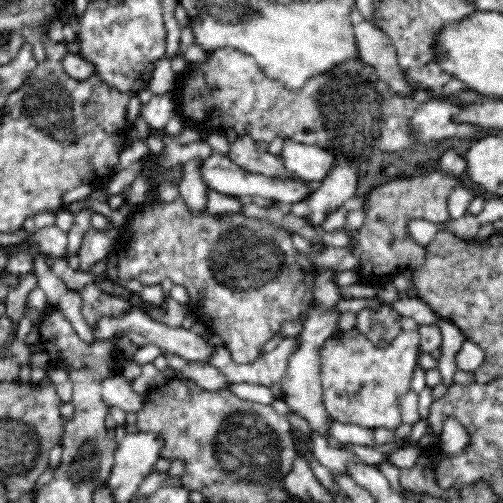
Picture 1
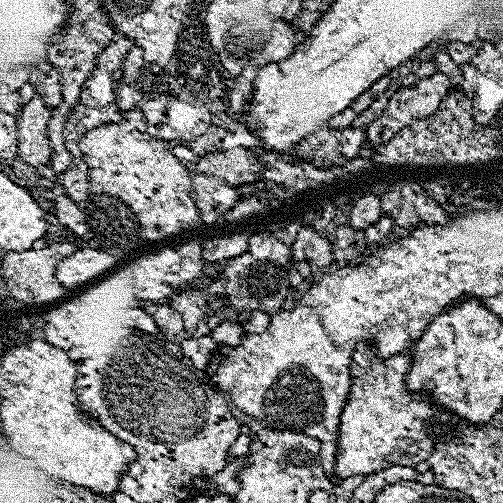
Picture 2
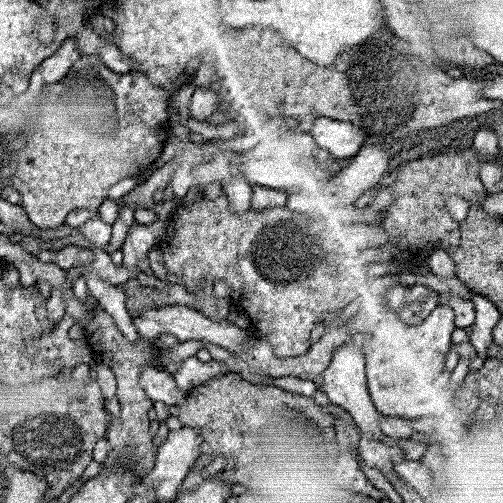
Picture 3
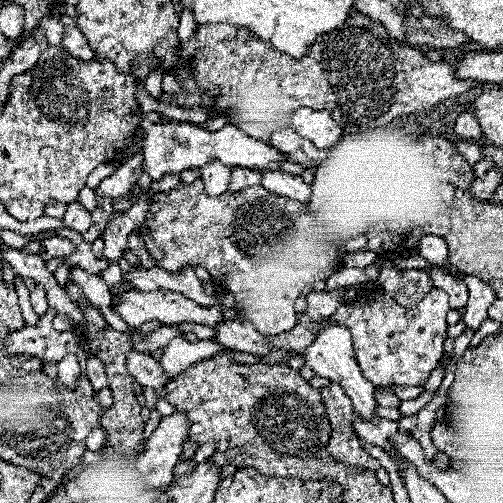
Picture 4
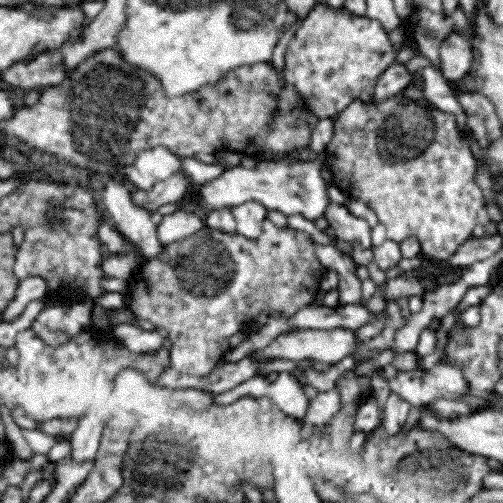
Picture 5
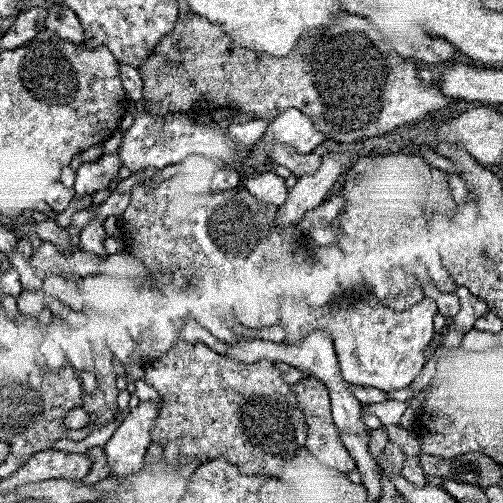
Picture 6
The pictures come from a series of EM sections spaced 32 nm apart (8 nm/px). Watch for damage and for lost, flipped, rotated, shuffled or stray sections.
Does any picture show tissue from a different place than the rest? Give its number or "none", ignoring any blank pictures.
2

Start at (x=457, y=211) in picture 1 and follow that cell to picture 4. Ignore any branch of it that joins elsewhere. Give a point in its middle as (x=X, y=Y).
(x=471, y=152)

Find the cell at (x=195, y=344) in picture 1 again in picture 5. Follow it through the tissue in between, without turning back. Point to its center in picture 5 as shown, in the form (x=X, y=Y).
(x=330, y=346)

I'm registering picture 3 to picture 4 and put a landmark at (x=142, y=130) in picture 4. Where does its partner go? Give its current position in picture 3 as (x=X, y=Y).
(x=169, y=145)

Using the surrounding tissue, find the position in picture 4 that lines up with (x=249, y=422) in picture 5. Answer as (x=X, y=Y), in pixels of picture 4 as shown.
(x=215, y=379)

